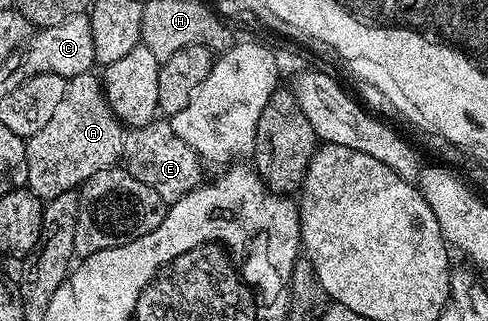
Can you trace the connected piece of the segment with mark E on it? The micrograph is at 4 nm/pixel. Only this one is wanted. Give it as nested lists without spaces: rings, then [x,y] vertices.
[[[156,118],[148,126],[131,128],[123,135],[122,160],[132,178],[140,178],[144,186],[152,186],[152,190],[156,190],[156,194],[160,194],[160,198],[167,202],[184,198],[189,192],[200,187],[204,180],[202,157],[162,118]]]

